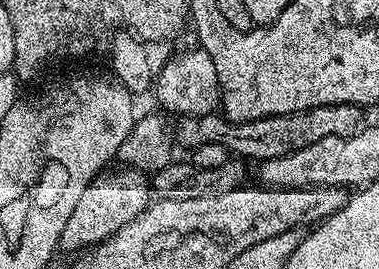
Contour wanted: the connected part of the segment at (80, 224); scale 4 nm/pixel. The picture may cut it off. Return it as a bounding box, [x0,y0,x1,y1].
[60,166,152,252]

